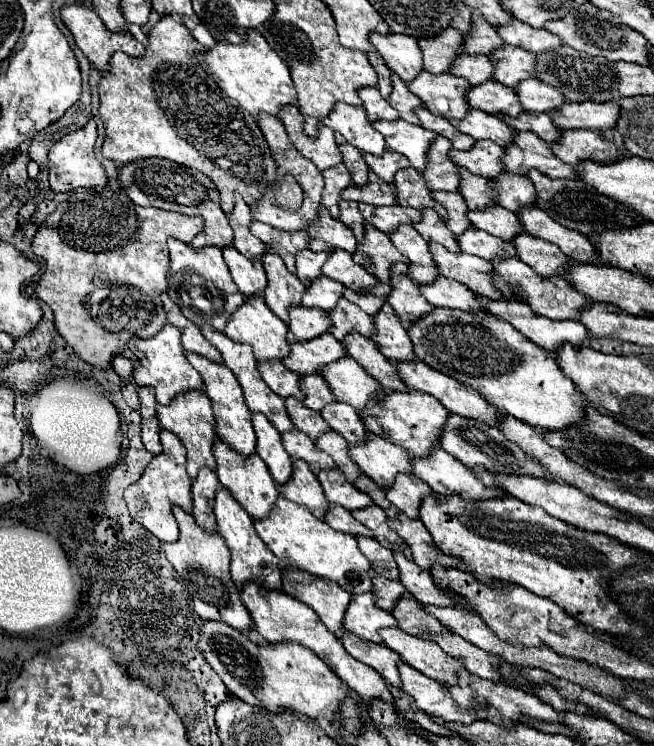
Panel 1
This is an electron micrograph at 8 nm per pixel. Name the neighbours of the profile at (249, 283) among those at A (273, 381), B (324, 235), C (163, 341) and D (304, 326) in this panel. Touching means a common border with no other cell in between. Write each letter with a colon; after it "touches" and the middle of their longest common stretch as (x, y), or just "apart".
A: apart
B: apart
C: apart
D: apart

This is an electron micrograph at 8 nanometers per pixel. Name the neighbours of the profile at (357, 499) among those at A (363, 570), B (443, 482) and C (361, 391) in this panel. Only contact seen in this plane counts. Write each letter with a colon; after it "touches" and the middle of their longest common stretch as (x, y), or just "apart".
A: apart
B: apart
C: apart

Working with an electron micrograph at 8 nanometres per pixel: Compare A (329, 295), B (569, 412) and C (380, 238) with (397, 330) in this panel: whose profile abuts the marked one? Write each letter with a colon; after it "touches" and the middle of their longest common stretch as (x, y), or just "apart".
A: apart
B: touches (411, 342)
C: apart

